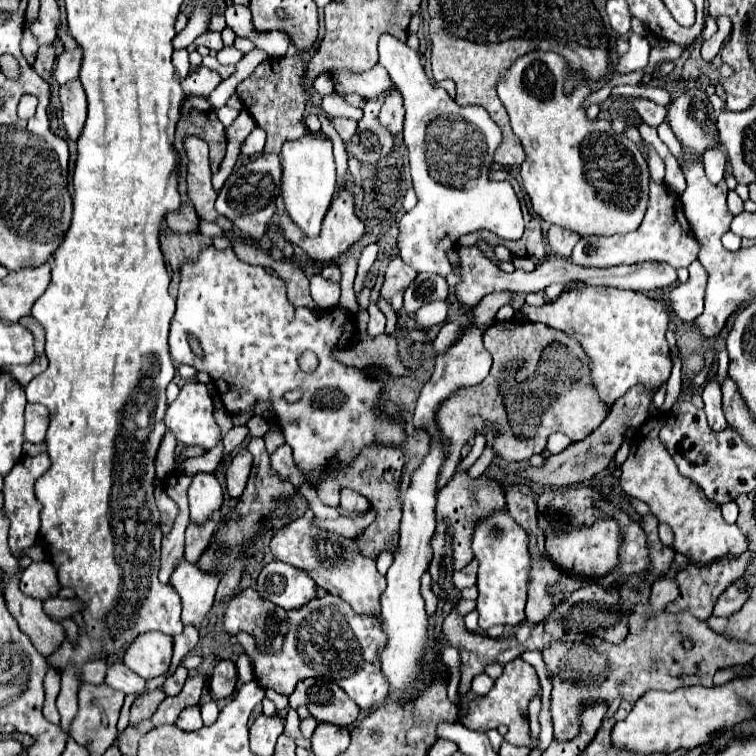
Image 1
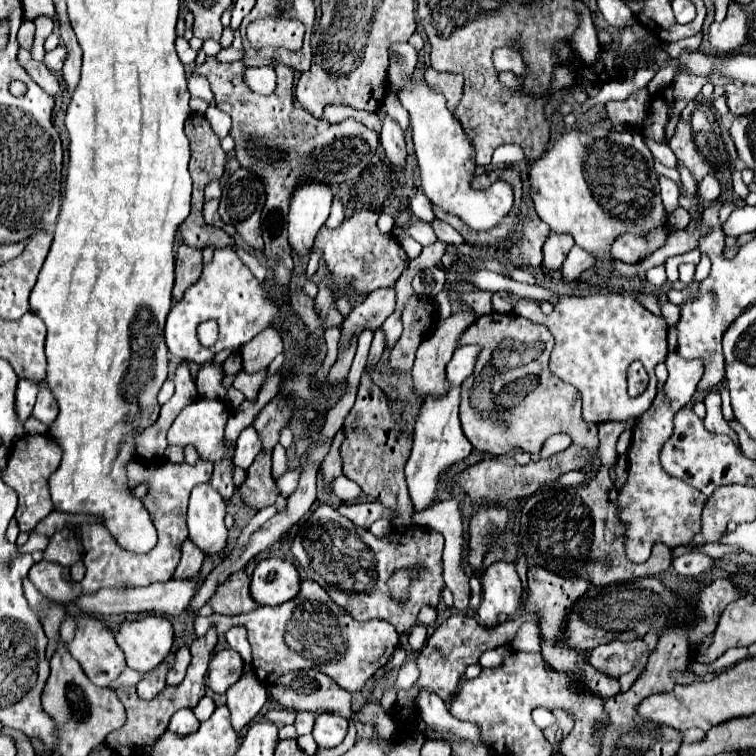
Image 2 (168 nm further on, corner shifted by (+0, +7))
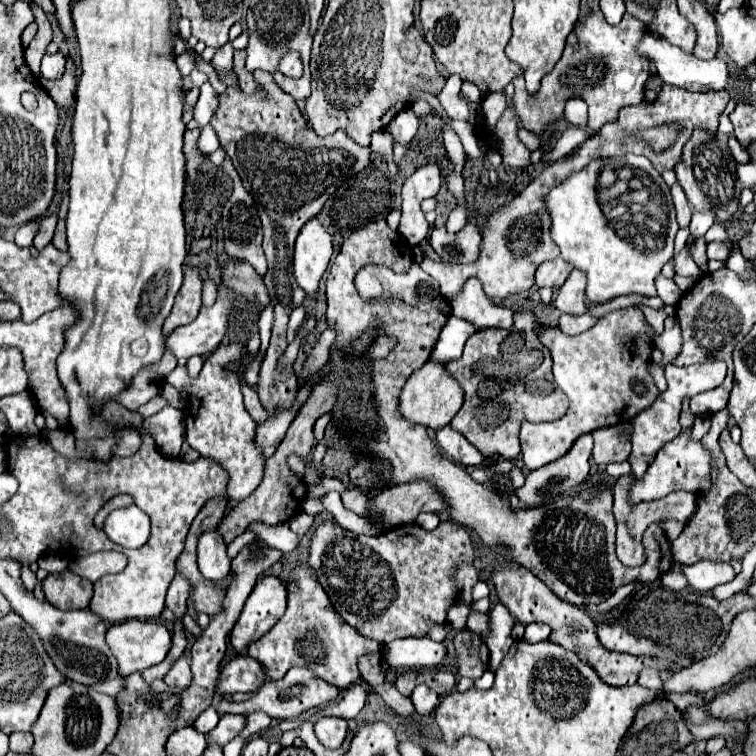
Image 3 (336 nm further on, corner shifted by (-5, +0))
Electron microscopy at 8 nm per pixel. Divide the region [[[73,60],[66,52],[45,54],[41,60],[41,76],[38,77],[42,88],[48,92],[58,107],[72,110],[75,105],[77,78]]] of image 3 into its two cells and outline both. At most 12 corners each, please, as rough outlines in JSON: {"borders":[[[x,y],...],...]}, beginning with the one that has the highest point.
{"borders":[[[45,54],[41,75],[55,81],[63,76],[68,55]],[[73,60],[55,81],[38,77],[40,85],[67,110],[74,108],[77,88]]]}

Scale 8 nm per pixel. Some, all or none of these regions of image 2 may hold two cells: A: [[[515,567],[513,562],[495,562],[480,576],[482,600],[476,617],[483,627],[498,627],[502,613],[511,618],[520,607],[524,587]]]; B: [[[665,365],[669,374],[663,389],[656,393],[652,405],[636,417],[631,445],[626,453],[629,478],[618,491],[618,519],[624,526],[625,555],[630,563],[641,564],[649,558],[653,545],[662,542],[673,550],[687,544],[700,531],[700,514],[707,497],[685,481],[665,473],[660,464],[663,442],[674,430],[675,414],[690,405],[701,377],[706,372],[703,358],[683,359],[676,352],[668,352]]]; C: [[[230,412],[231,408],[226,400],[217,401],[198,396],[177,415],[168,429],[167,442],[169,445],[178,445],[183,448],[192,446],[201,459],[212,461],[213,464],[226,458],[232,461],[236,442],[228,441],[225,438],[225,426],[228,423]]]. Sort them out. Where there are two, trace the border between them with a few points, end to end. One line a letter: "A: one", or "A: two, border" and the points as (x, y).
A: one
B: one
C: one

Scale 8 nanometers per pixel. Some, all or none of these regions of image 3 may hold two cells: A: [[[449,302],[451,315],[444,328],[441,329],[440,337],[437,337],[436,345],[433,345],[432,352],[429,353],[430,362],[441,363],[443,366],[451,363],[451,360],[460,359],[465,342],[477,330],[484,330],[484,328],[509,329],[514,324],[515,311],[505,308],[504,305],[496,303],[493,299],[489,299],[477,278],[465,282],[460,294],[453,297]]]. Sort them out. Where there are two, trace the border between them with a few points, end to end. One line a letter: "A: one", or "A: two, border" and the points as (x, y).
A: two, border (451, 315), (467, 319), (477, 329)

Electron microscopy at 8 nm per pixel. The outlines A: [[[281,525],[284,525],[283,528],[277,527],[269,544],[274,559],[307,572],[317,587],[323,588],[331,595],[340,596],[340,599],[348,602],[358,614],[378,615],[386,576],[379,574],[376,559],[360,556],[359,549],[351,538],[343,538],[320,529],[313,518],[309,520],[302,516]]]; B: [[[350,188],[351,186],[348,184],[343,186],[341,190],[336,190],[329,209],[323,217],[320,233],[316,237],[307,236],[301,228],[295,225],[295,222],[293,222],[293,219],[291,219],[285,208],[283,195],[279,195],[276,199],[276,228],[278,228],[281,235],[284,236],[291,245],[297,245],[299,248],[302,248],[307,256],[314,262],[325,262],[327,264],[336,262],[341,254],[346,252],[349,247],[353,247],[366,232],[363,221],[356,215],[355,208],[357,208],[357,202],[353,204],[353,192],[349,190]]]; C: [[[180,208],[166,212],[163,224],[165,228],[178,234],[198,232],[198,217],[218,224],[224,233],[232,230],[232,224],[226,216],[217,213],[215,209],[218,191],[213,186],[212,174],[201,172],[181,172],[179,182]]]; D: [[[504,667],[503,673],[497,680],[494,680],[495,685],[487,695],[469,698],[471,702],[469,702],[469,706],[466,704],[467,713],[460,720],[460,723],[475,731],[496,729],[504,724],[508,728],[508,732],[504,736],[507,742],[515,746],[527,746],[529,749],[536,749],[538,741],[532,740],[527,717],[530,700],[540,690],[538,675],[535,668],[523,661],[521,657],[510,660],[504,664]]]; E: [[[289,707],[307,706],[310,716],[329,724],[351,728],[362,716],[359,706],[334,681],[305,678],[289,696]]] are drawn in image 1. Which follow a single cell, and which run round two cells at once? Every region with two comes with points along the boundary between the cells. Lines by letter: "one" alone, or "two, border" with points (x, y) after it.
A: one
B: one
C: two, border (186, 173), (185, 193), (198, 216)
D: one
E: one

